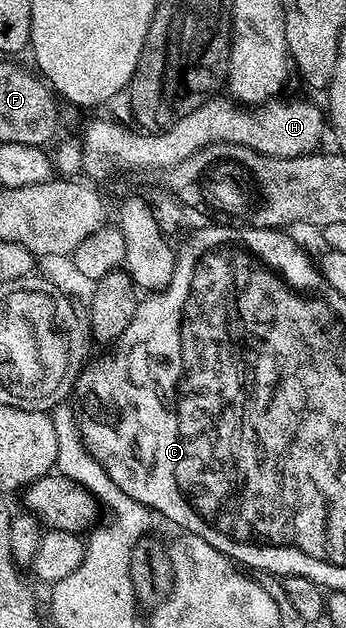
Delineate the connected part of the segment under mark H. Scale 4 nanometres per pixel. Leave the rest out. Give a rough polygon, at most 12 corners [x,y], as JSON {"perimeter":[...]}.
{"perimeter":[[218,94],[164,132],[90,120],[57,141],[62,174],[175,168],[213,144],[286,159],[327,139],[321,103]]}

